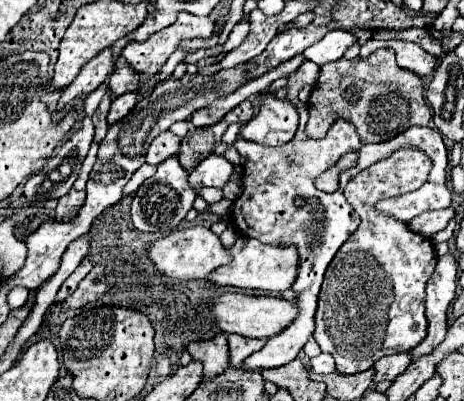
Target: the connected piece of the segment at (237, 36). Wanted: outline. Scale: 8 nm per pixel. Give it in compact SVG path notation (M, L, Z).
M243 20L243 22L239 22L239 24L231 30L229 40L223 44L221 54L227 54L227 52L235 50L235 48L237 48L245 38L247 38L247 34L249 34L249 22L247 22L247 20Z

